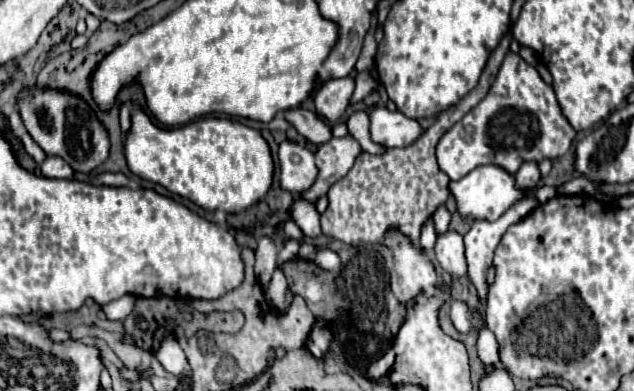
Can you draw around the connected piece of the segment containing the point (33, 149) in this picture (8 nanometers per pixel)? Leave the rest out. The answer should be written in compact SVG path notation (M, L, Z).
M28 133L21 137L26 152L40 165L46 158L45 152L38 146Z

